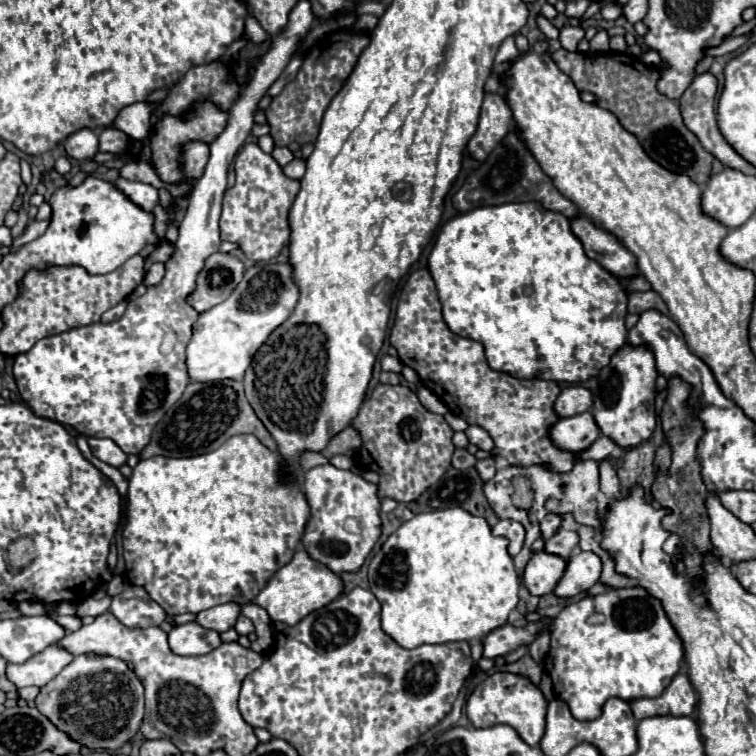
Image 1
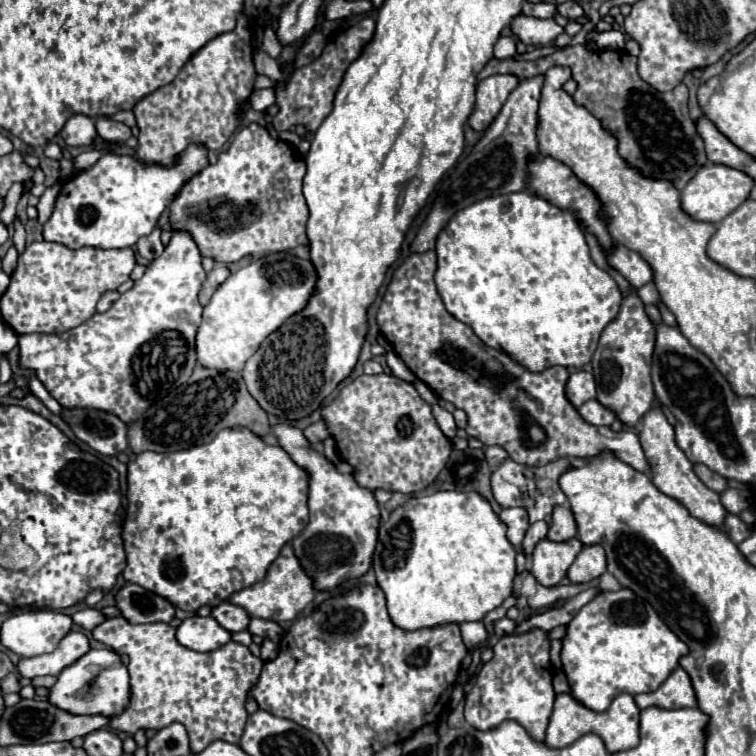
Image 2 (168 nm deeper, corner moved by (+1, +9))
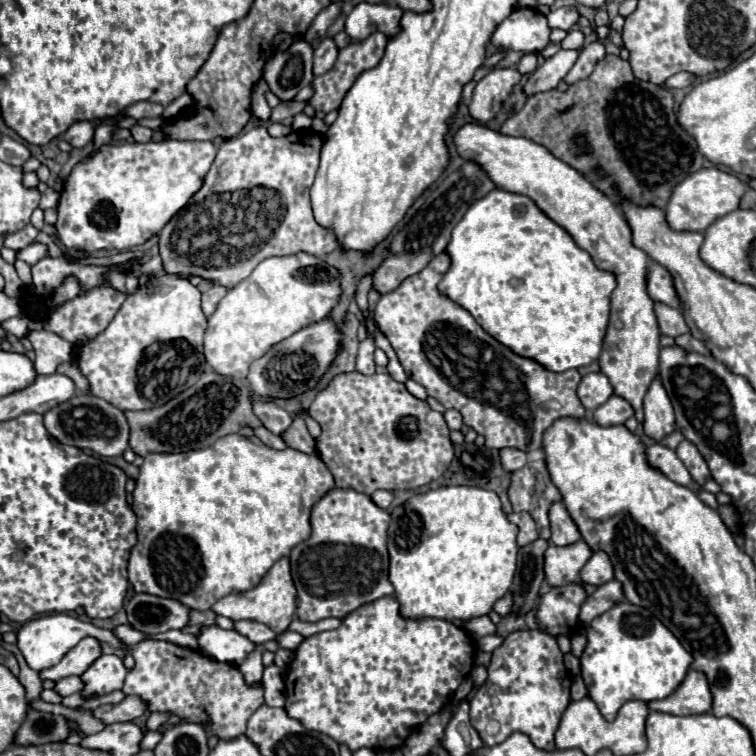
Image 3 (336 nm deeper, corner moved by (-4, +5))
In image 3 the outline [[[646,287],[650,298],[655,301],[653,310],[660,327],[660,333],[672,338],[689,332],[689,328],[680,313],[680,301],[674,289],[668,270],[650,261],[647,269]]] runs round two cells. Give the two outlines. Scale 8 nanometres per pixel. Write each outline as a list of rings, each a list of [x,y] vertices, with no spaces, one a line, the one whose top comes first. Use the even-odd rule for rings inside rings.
[[[650,261],[647,269],[646,287],[652,301],[668,304],[672,308],[679,308],[680,301],[676,289],[674,289],[672,277],[661,264]]]
[[[655,302],[653,310],[660,327],[660,333],[672,338],[689,332],[689,328],[680,313],[679,308],[672,308],[668,304]]]

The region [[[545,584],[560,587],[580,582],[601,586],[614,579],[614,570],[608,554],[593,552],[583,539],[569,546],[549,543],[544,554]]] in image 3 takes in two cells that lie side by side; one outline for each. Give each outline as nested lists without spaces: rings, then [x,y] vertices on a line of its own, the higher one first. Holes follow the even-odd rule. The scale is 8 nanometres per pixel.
[[[583,539],[563,547],[550,542],[544,554],[546,586],[560,587],[579,582],[580,570],[592,554],[592,549]]]
[[[604,551],[593,552],[590,560],[580,570],[579,582],[601,586],[614,579],[614,570],[608,554]]]

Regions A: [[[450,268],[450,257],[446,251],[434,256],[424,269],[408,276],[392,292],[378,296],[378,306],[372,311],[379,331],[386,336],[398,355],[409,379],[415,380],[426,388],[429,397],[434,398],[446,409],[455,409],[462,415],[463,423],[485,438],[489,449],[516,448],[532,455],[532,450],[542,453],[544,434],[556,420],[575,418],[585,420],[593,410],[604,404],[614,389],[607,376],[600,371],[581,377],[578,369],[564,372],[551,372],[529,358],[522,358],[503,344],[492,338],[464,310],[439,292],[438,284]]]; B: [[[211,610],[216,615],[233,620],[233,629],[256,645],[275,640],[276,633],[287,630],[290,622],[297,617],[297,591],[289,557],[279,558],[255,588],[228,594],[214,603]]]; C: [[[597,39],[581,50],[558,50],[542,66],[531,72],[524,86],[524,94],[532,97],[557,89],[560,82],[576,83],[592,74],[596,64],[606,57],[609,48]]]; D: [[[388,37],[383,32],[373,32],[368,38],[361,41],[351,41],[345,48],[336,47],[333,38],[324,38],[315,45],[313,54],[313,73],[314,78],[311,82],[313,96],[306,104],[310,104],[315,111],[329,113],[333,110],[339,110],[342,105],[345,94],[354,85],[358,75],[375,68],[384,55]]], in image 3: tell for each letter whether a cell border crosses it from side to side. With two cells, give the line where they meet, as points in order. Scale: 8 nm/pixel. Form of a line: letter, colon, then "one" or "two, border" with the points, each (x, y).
A: two, border (581, 377), (576, 387), (576, 394), (588, 414)
B: two, border (233, 621), (235, 619), (260, 621), (277, 632)
C: two, border (579, 50), (575, 62), (563, 76), (563, 81)
D: two, border (339, 49), (331, 68), (315, 75)

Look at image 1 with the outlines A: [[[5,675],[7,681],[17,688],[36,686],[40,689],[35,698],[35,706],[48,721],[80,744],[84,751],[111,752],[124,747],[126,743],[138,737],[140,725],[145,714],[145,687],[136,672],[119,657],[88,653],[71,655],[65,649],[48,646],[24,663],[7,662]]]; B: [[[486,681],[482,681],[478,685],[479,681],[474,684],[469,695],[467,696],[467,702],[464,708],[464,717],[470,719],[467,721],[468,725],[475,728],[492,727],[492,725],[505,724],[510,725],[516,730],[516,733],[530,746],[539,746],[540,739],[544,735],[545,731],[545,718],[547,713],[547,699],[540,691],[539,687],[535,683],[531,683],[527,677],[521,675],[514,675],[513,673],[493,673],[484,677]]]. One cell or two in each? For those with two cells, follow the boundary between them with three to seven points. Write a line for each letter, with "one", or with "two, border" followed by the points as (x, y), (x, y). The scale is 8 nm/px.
A: two, border (75, 656), (52, 678), (38, 687)
B: one

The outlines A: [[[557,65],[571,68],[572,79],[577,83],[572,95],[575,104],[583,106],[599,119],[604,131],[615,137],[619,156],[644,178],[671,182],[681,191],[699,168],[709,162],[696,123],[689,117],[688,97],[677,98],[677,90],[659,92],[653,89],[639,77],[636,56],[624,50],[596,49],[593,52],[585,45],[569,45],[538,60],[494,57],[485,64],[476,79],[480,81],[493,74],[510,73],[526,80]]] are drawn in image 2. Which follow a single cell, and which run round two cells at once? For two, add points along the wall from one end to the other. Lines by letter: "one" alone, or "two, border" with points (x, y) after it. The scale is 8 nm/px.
A: one

